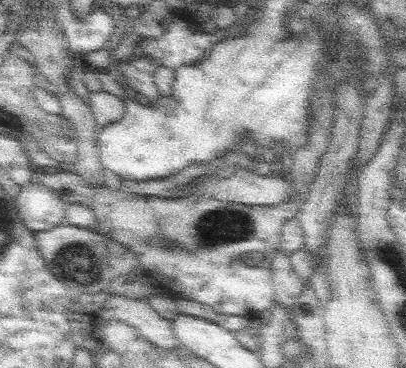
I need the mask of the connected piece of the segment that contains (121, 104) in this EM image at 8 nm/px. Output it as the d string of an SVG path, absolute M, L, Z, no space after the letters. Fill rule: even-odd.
M96 90L89 93L89 105L96 119L97 129L119 121L126 110L125 98L111 95L106 91Z

